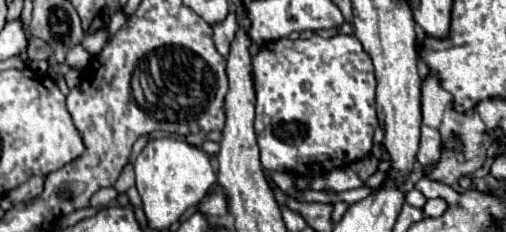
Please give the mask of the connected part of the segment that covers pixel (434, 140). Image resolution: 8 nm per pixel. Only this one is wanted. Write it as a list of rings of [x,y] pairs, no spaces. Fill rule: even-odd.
[[[421,127],[421,143],[417,151],[417,161],[423,167],[435,167],[441,159],[441,137],[437,129],[431,127]]]

